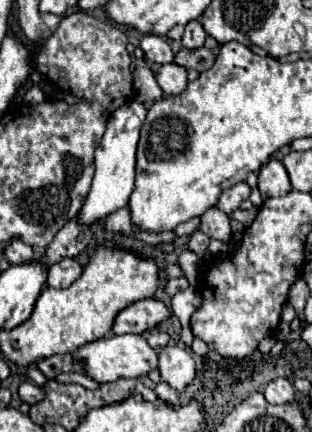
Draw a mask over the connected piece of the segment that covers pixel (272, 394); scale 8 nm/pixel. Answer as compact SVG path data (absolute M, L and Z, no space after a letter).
M276 378L272 380L266 390L264 390L264 396L270 404L290 404L296 400L296 394L294 394L294 386L286 380L286 378Z

